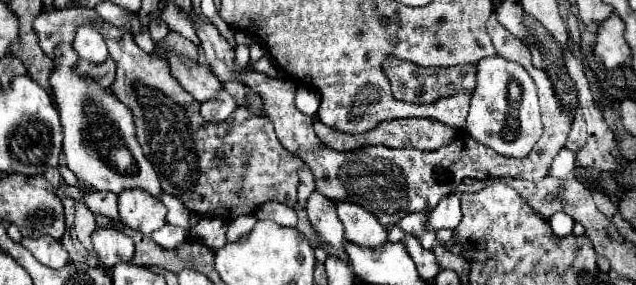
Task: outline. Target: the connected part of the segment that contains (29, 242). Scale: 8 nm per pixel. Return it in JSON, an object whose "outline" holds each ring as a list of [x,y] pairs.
{"outline":[[[51,236],[23,238],[21,246],[27,248],[41,264],[45,264],[49,268],[63,268],[69,262],[67,250],[61,246],[59,240],[53,240]]]}

